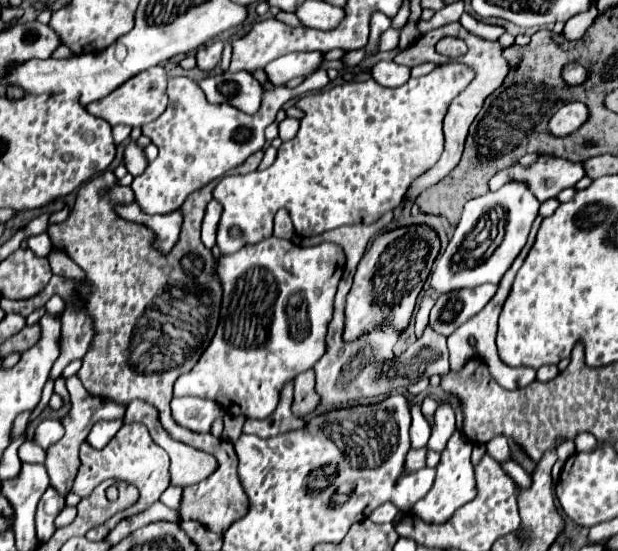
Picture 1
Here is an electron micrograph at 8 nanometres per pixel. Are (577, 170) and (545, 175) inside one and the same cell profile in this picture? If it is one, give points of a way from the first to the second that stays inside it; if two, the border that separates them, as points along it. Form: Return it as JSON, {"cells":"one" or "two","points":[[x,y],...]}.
{"cells":"one","points":[[561,173]]}

